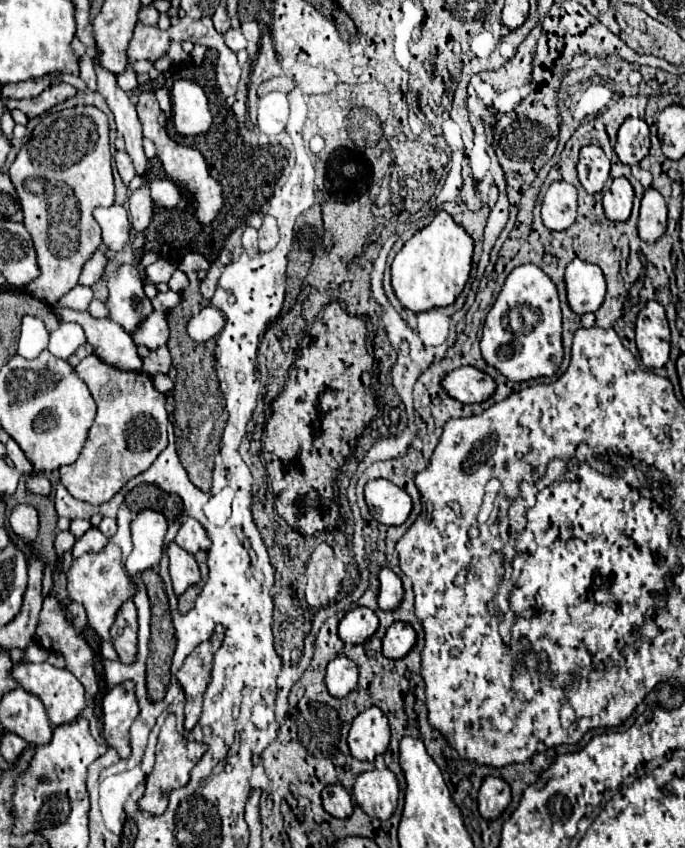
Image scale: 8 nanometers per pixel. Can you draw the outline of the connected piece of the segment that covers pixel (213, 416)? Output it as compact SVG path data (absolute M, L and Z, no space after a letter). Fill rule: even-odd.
M202 297L190 298L191 301L195 302L184 303L166 315L168 325L170 325L168 349L172 355L172 365L176 367L176 377L174 377L174 433L176 433L178 457L180 457L186 473L190 475L190 481L198 489L208 493L212 487L214 457L220 451L220 439L222 439L222 433L226 427L228 413L226 413L226 405L224 405L224 397L222 397L220 387L218 387L216 369L214 369L214 365L216 365L216 359L214 359L216 341L210 339L204 343L196 343L186 333L186 325L188 325L190 317L208 306L210 302Z

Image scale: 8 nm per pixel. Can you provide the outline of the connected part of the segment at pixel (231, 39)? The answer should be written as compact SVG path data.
M230 27L222 37L224 37L226 45L228 45L232 51L246 49L246 39L242 37L242 33L238 33L238 29L232 29L232 27Z

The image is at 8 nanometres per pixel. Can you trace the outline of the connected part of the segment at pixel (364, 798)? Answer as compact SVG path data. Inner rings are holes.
M372 769L356 777L352 795L360 809L382 821L390 819L398 803L398 781L390 769Z

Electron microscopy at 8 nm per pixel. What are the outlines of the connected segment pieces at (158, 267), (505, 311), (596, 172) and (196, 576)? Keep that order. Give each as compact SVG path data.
M158 259L156 263L152 263L152 265L148 265L148 267L144 269L146 277L148 277L154 285L158 285L158 283L168 283L168 279L170 279L170 275L172 275L174 271L176 271L176 265L170 263L170 261L166 261L166 259Z
M536 265L512 269L494 301L480 339L480 353L486 365L498 369L508 381L530 381L550 377L562 363L562 313L558 291L552 279Z
M586 145L580 149L578 161L578 179L588 193L600 193L608 181L610 159L604 155L602 147Z
M168 543L166 555L170 557L170 579L172 589L176 595L182 595L188 587L196 585L200 581L200 571L194 555L186 553L176 543Z

